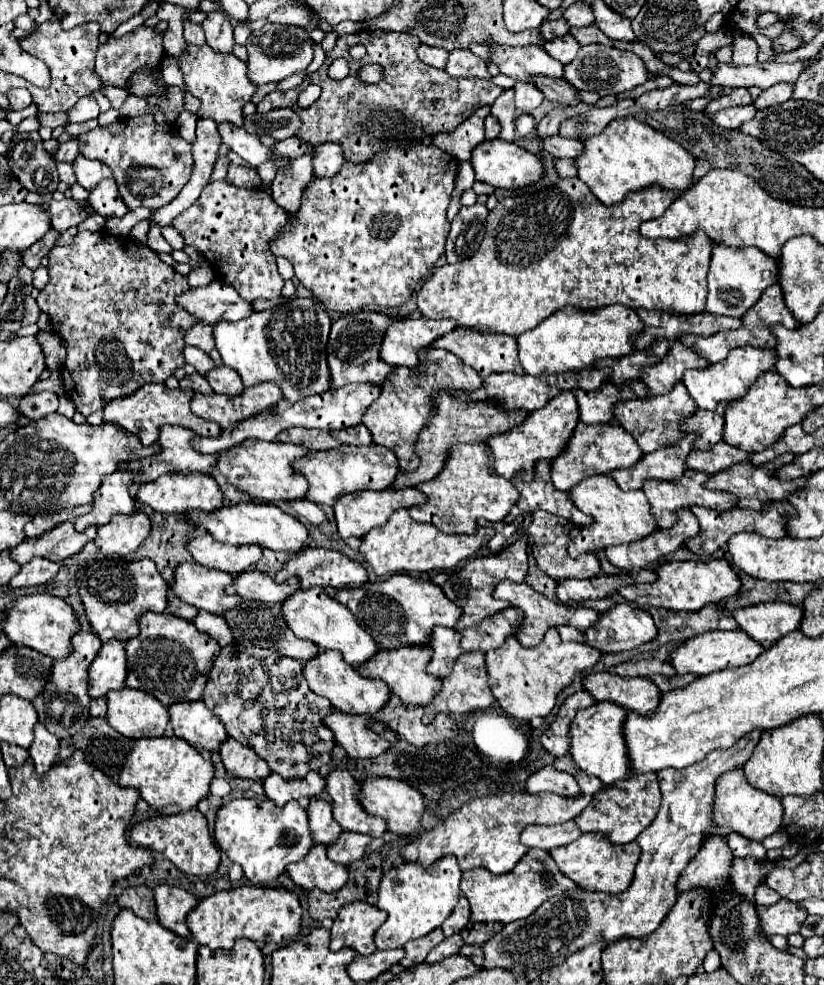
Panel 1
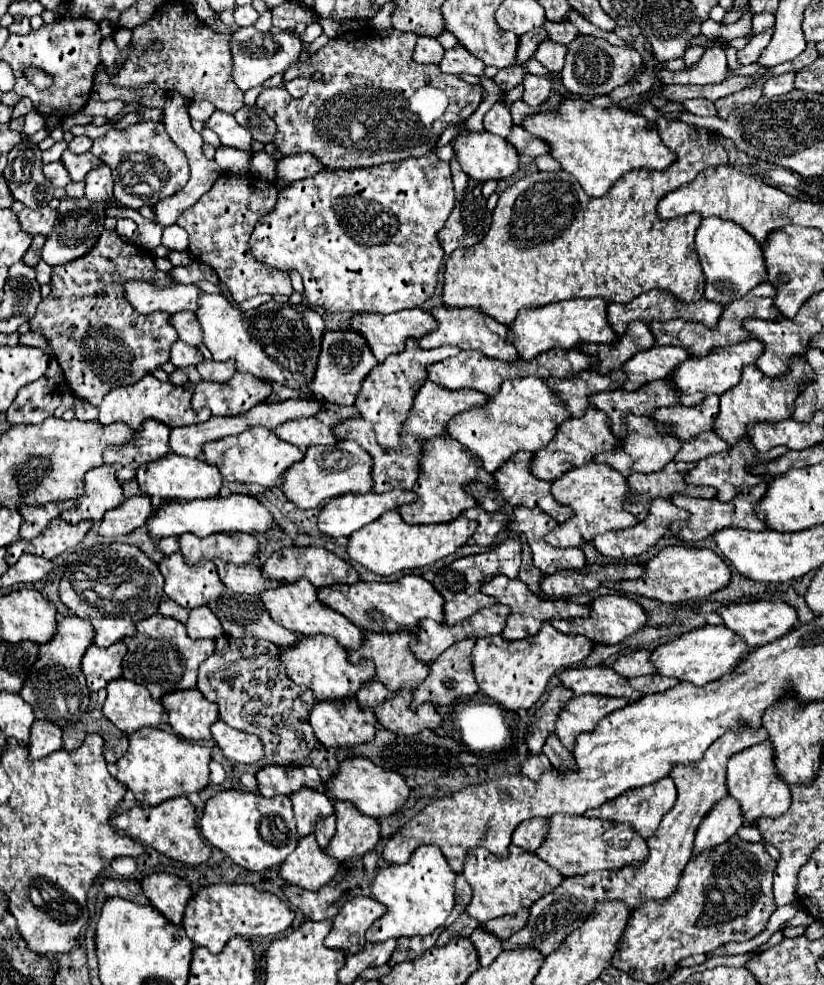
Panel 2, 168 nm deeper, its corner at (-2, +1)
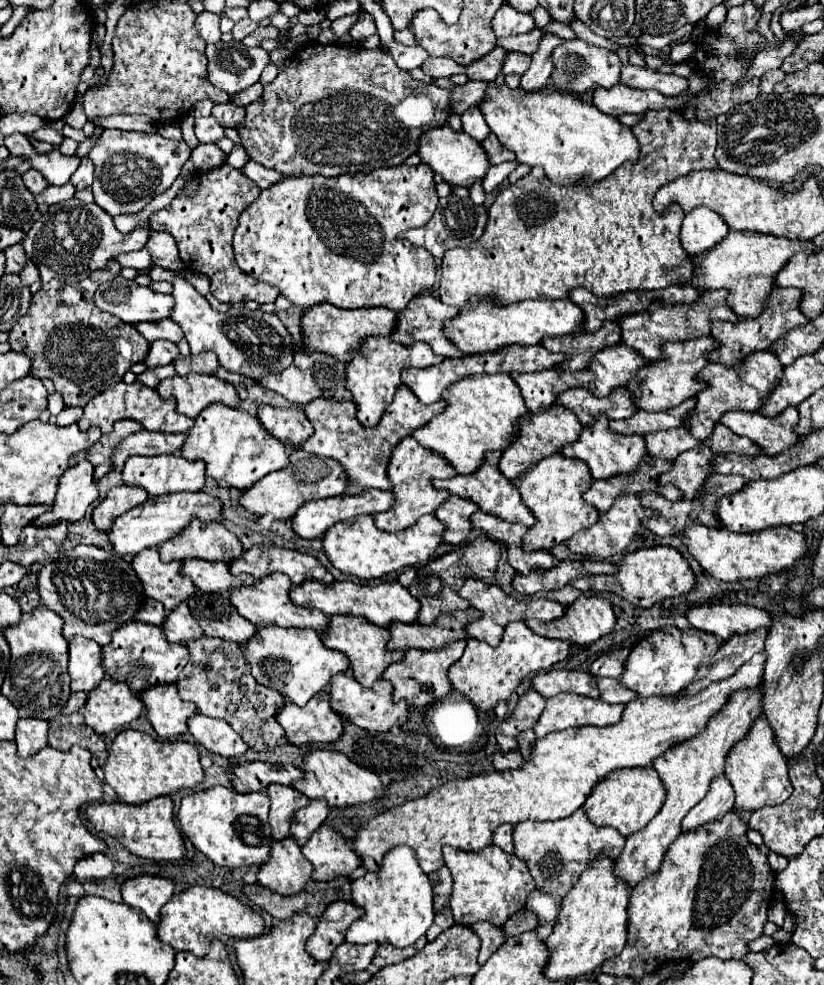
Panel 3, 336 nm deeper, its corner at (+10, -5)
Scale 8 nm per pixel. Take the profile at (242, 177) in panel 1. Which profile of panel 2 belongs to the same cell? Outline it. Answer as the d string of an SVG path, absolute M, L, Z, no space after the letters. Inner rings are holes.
M223 145L217 147L217 153L215 153L215 163L225 173L237 173L237 175L249 173L249 159L251 159L251 153L243 153L241 149L227 149Z

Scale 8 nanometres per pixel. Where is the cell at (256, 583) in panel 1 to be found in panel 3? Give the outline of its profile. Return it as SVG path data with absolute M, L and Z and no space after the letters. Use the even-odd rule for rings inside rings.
M187 559L183 561L181 573L191 577L195 587L201 591L225 593L233 587L241 585L239 577L233 577L227 563L211 563L203 559Z

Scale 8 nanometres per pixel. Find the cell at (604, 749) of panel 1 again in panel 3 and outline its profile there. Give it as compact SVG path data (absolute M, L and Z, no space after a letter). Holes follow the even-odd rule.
M563 693L547 699L547 707L533 727L537 737L559 729L577 729L585 725L613 725L621 719L625 705L611 705L601 699L587 699L575 693Z

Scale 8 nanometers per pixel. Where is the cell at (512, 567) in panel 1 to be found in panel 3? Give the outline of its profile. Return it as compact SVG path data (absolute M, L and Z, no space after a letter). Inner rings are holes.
M477 537L475 541L455 549L451 553L445 553L443 557L437 557L431 563L419 567L415 581L409 585L409 593L421 603L419 623L423 623L423 625L433 623L441 613L465 611L469 607L469 601L459 597L459 589L471 577L481 579L485 583L495 583L495 571L497 571L499 557L501 557L499 543L491 541L489 537Z

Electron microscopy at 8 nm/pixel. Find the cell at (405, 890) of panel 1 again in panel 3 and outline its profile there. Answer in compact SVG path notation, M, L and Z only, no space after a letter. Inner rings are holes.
M407 845L391 849L383 857L379 873L367 873L365 877L353 881L353 903L365 909L365 915L357 919L345 935L347 943L353 945L377 941L391 943L395 947L409 947L427 933L435 919L431 881L419 867L415 851Z

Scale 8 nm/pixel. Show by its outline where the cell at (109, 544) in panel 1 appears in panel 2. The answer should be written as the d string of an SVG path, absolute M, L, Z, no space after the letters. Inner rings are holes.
M147 495L129 497L123 501L123 505L109 509L105 513L105 517L99 525L99 533L105 539L113 539L117 535L127 535L127 533L135 531L137 527L145 525L151 511L153 511L151 497L147 497Z

